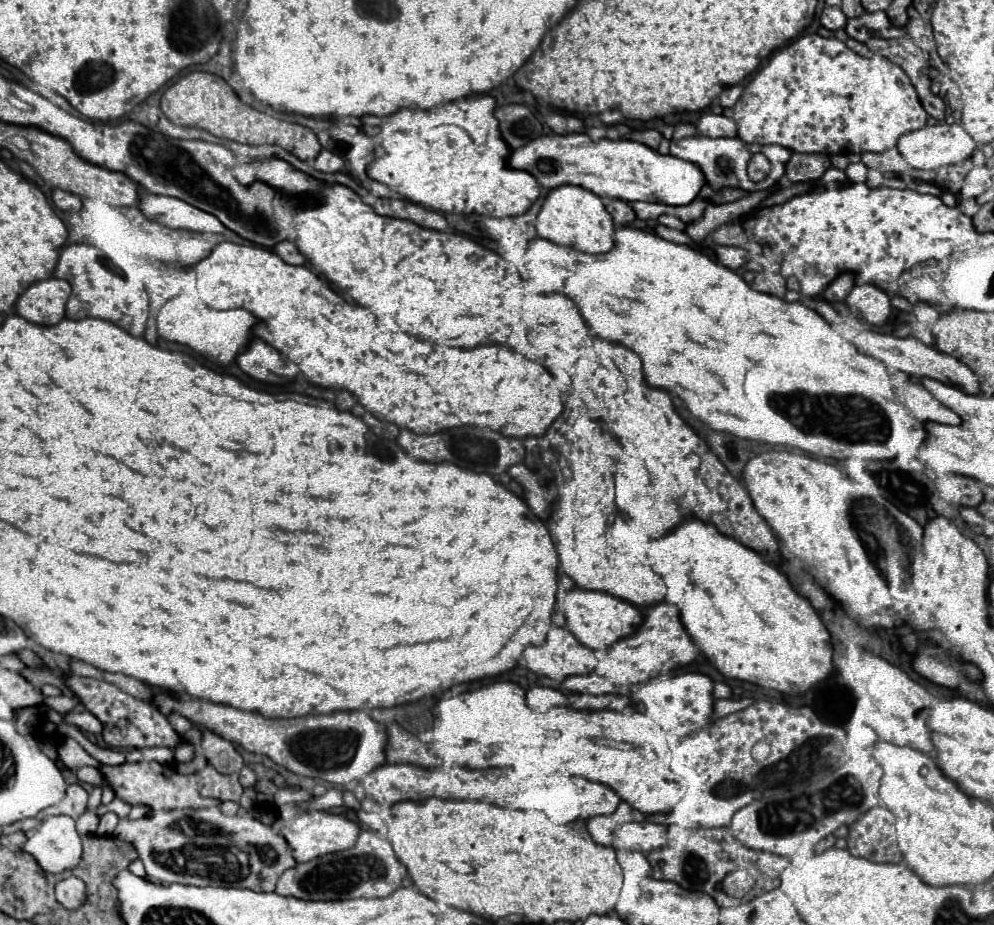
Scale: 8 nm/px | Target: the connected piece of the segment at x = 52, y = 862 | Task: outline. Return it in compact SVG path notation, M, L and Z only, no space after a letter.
M66 815L46 817L40 823L40 827L36 831L32 831L28 841L30 841L30 847L32 847L30 855L38 861L38 865L46 873L60 873L60 871L72 869L72 867L76 867L76 863L80 861L80 855L82 855L82 841L80 841L80 835L76 833L74 819L66 817Z

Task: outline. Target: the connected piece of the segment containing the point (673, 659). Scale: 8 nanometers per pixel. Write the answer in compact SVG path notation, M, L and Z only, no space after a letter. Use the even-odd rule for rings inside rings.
M658 603L654 605L648 615L642 621L642 627L630 637L620 639L614 643L604 659L604 665L598 665L598 673L602 673L608 681L614 685L634 685L634 683L644 683L650 677L656 677L658 673L670 673L676 667L684 667L692 663L700 655L700 649L692 643L690 635L686 633L678 607L672 603Z

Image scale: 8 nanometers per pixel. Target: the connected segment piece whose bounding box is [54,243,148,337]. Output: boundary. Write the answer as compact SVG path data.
M88 243L66 245L54 269L54 277L66 279L72 285L72 297L66 303L66 317L98 317L122 325L130 335L142 337L148 321L148 293L142 283L128 281L120 269L114 269L110 259Z

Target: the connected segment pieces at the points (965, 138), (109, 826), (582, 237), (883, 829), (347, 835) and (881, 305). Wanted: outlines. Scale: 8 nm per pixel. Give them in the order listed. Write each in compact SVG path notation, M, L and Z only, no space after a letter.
M946 123L926 125L926 127L922 127L918 131L910 131L898 139L898 151L904 155L908 165L914 169L938 169L944 165L962 163L962 161L970 159L970 155L974 153L976 147L978 147L976 141L958 123L954 123L954 125L946 125Z
M104 813L102 817L100 817L100 827L98 827L98 833L114 833L114 827L116 827L116 823L118 823L118 815L114 815L114 813Z
M562 185L544 199L544 205L536 217L538 237L546 237L558 245L568 245L584 253L606 253L614 245L614 219L606 211L604 199L578 185Z
M874 807L864 813L850 825L848 851L868 861L900 863L902 853L896 843L894 815L886 807Z
M306 811L306 813L300 813L292 823L286 823L280 829L280 833L292 847L296 861L304 863L304 861L312 861L320 855L350 849L350 845L354 845L356 837L360 833L360 827L358 827L358 823L350 821L346 815L332 815L326 811Z
M856 285L848 293L846 303L858 317L866 319L872 325L884 325L892 311L890 295L886 295L876 285Z

